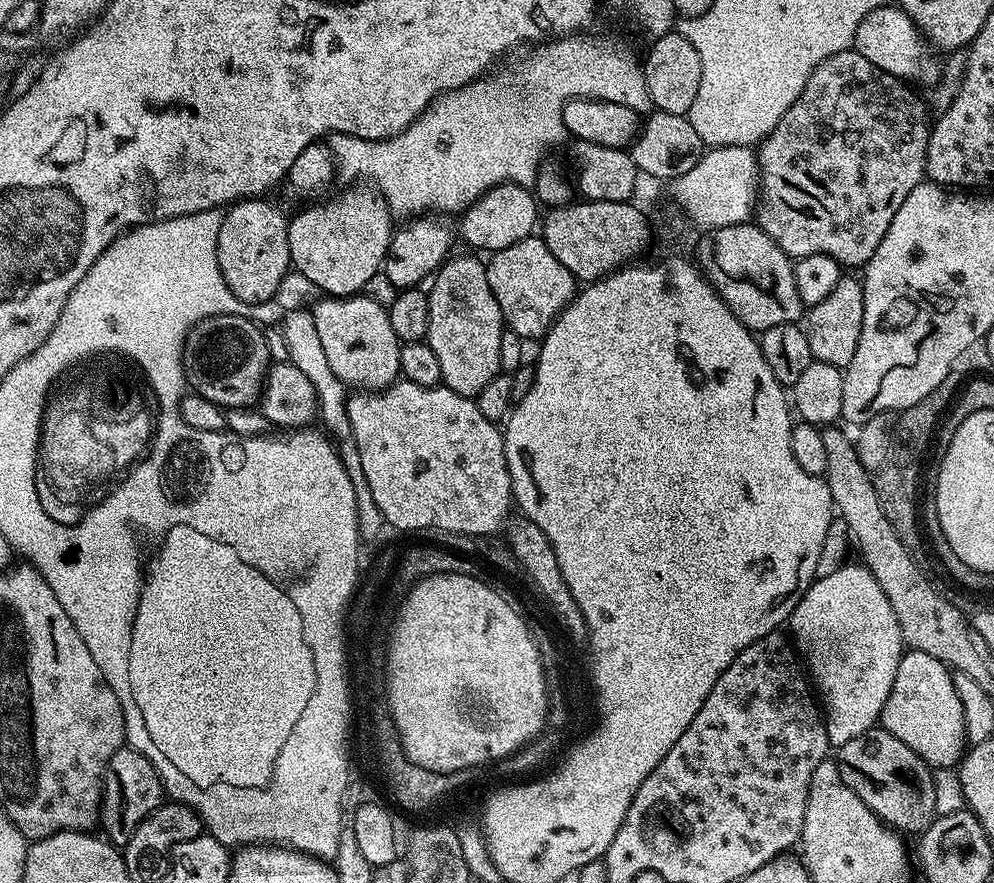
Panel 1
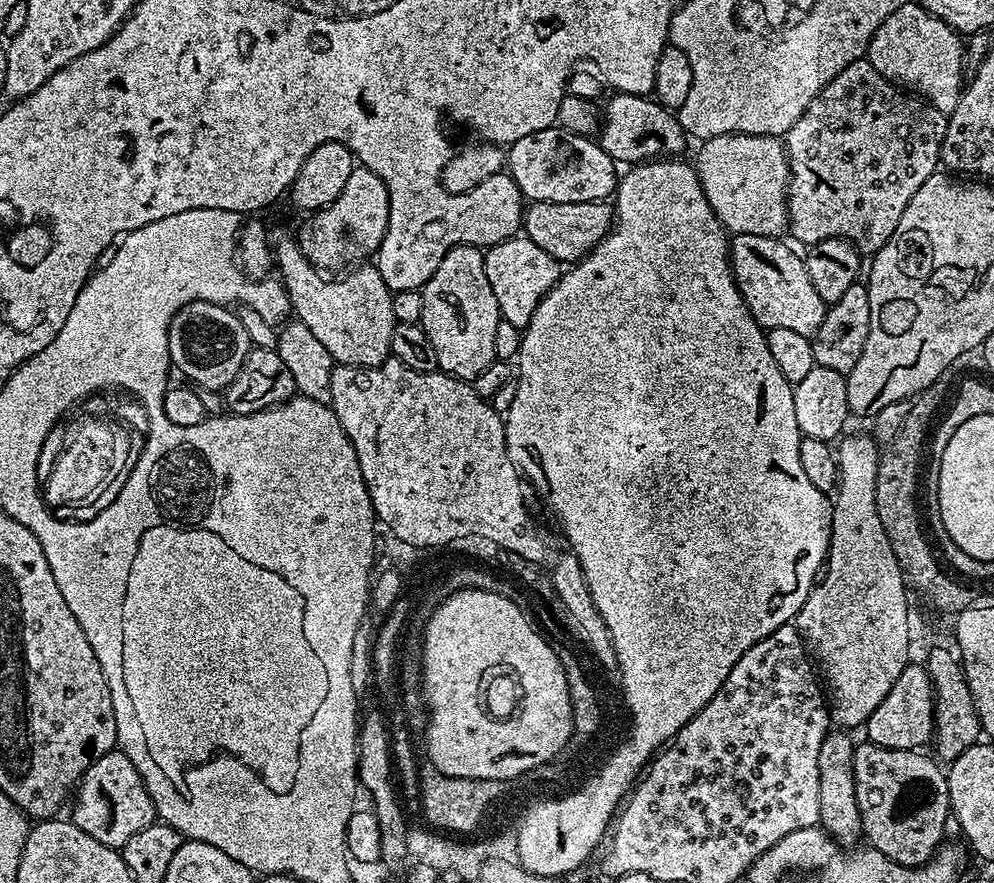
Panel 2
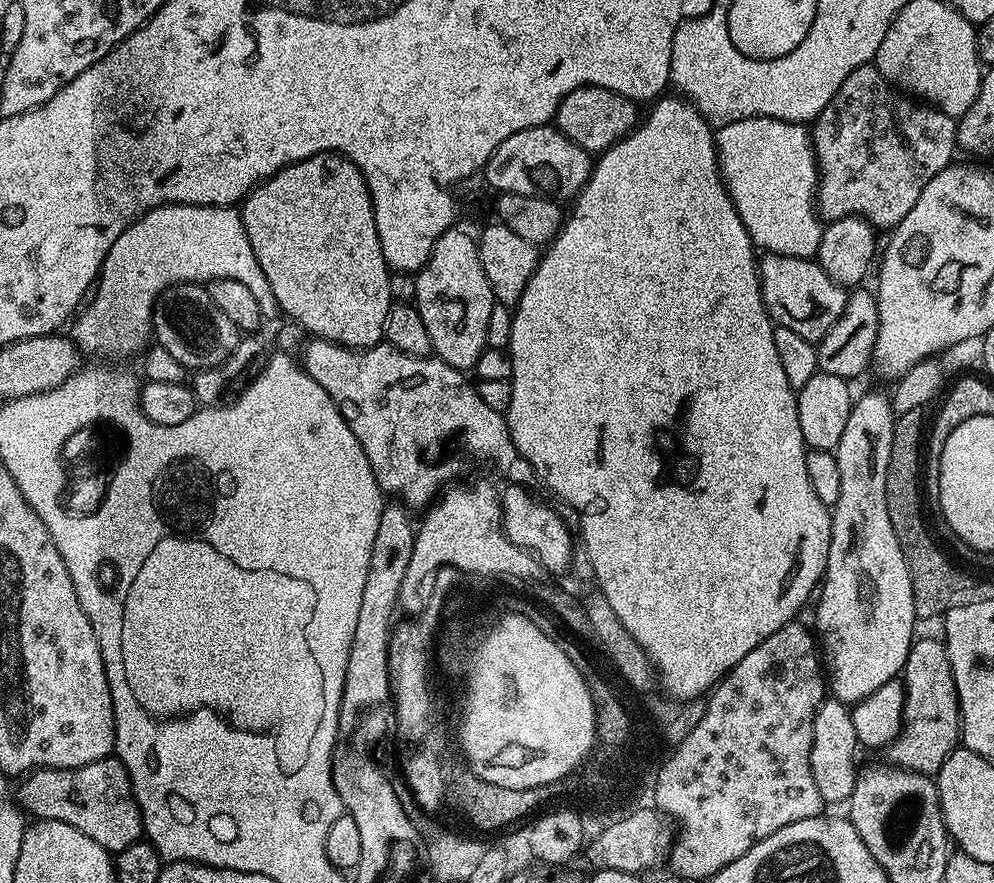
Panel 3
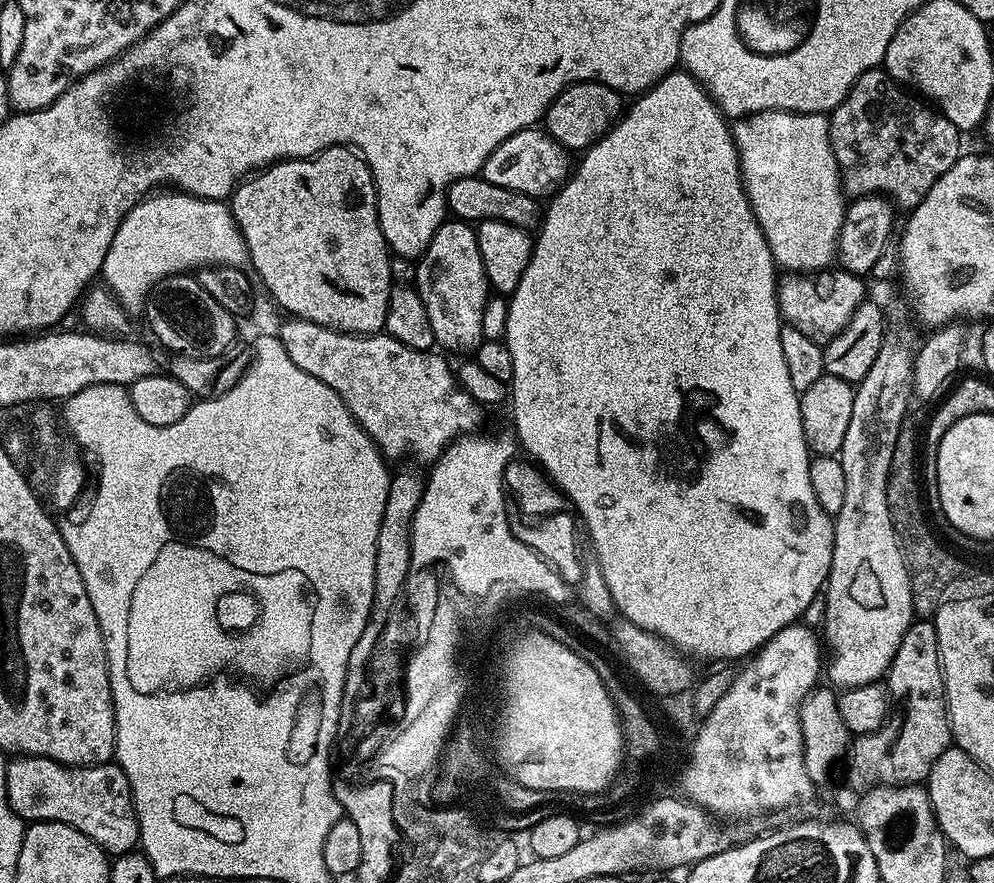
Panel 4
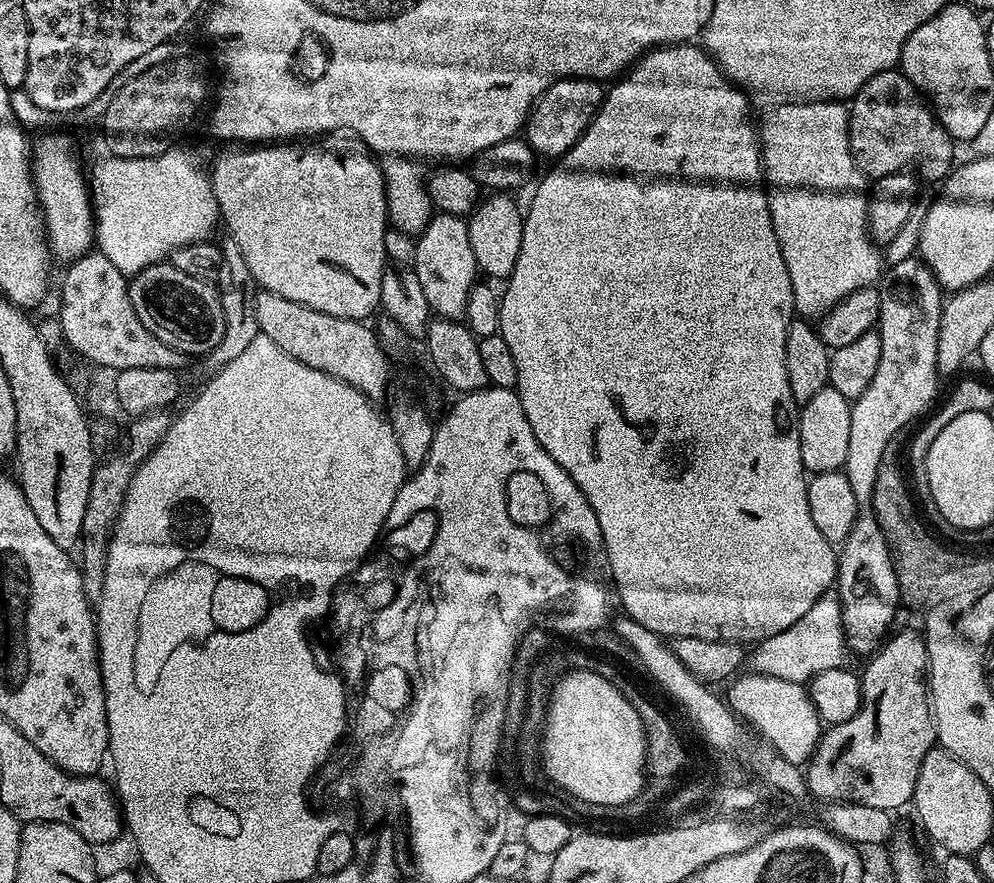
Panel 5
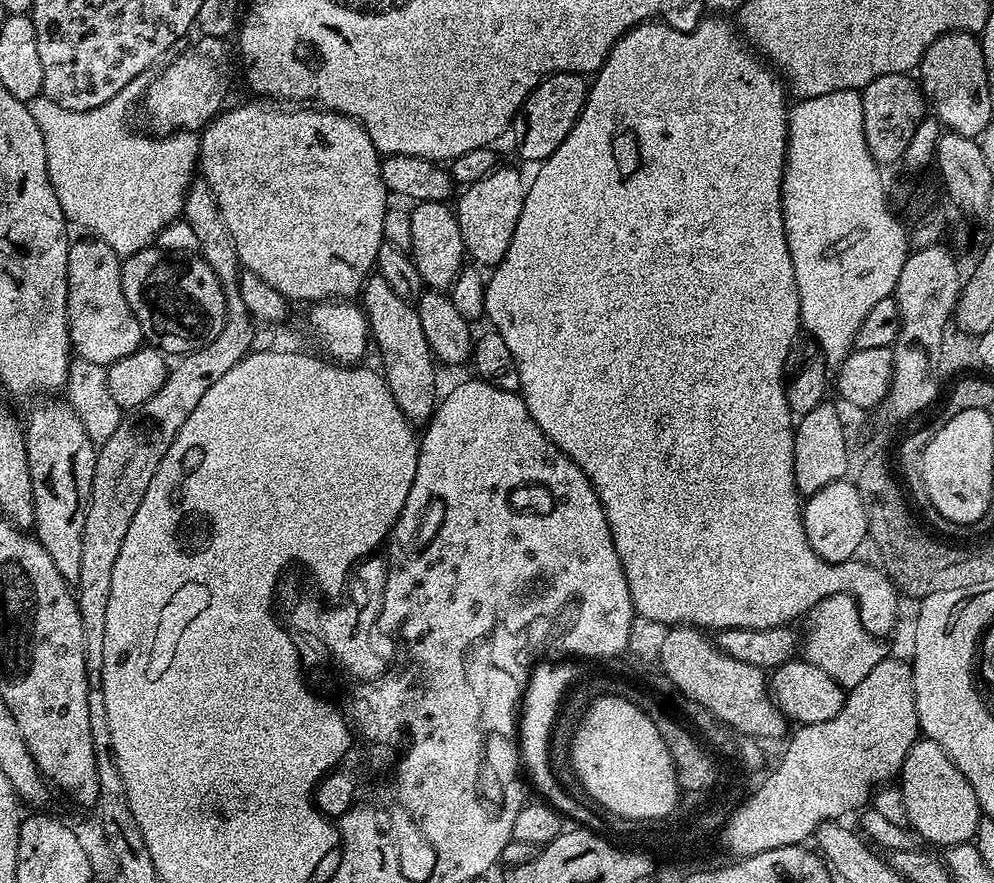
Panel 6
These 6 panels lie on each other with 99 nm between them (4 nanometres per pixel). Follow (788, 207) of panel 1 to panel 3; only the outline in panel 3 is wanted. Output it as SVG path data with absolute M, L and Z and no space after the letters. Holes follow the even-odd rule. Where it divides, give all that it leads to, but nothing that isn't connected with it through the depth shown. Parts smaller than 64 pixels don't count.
M875 63L864 64L838 86L838 94L830 98L826 110L818 114L810 128L812 149L816 152L818 187L816 207L825 221L861 216L877 230L891 230L914 210L918 194L930 178L934 178L953 163L952 151L957 151L957 121L924 102L909 98L885 80Z

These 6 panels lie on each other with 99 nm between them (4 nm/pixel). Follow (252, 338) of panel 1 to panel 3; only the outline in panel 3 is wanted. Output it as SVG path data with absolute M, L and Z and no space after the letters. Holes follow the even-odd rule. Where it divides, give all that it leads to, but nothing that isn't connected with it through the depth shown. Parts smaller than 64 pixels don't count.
M181 282L164 289L152 306L152 332L157 345L164 347L188 370L218 366L241 340L241 333L218 310L207 287L196 282Z

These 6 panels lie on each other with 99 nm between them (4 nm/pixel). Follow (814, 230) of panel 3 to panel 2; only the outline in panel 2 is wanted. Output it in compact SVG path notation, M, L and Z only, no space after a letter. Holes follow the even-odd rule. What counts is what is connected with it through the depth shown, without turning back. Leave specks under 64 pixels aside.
M718 134L699 145L694 167L706 200L729 233L785 235L788 227L788 149L783 139L758 134Z

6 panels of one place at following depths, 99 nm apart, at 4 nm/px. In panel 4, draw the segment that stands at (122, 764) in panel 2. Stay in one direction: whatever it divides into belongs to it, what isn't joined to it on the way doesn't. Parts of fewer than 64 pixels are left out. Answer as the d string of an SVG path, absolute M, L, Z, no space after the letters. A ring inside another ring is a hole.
M20 754L8 760L6 794L8 805L14 809L21 820L25 822L53 820L62 822L66 826L74 826L74 830L86 834L86 838L90 838L99 848L103 848L105 853L113 857L133 851L140 843L140 827L136 817L136 808L132 805L130 782L119 764L115 762L94 764L91 768L74 768L54 762L45 756Z

